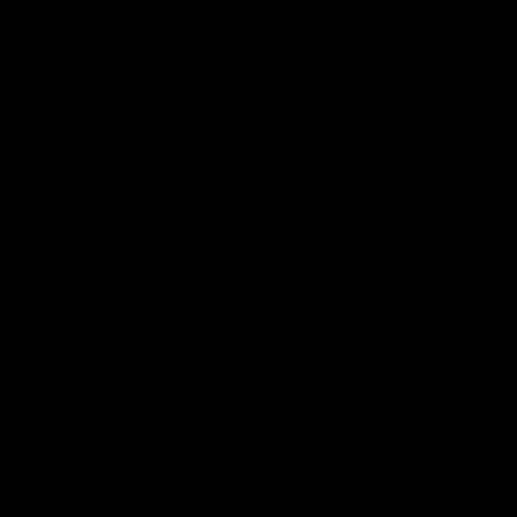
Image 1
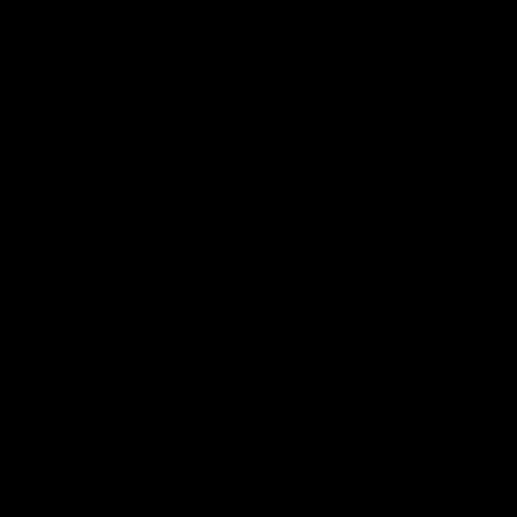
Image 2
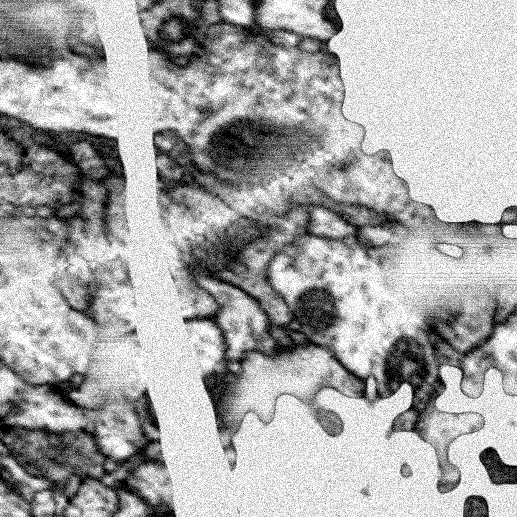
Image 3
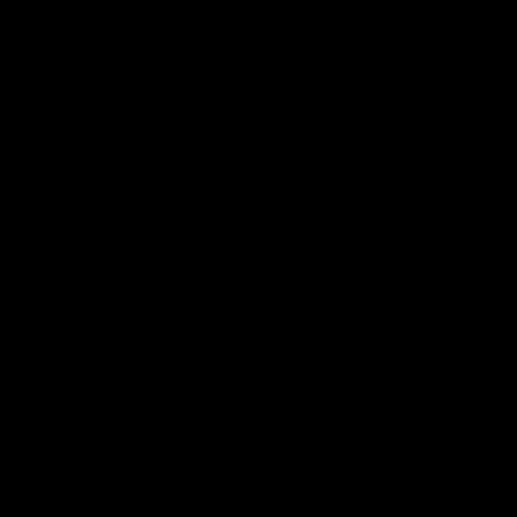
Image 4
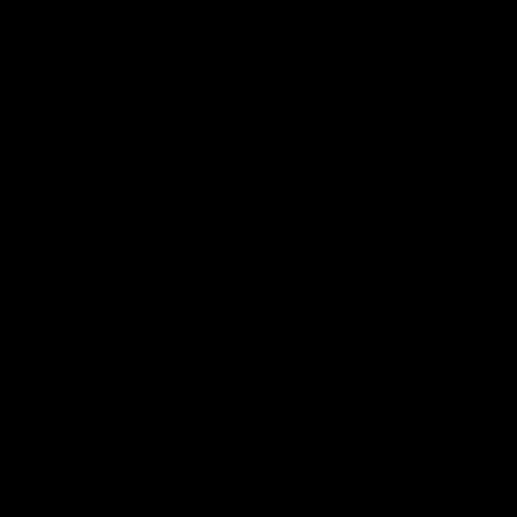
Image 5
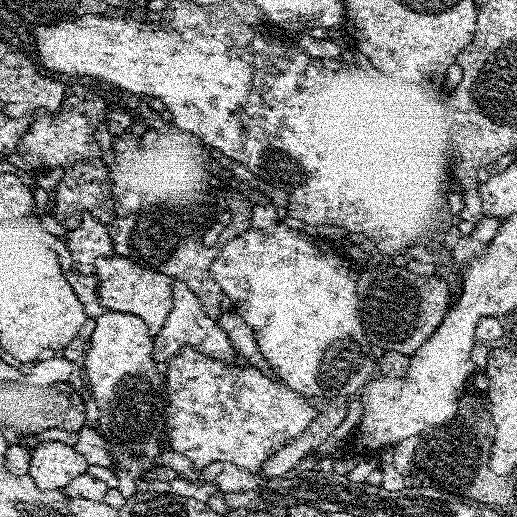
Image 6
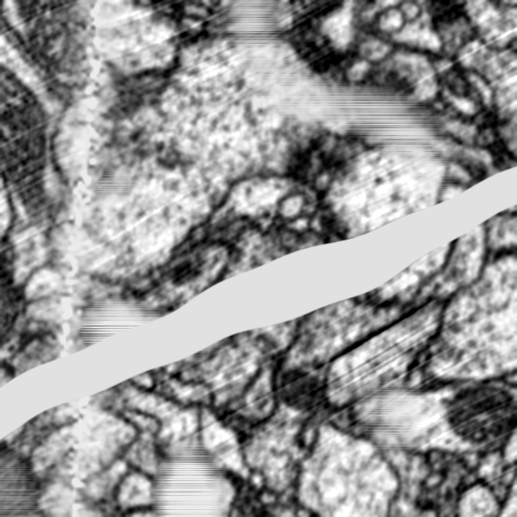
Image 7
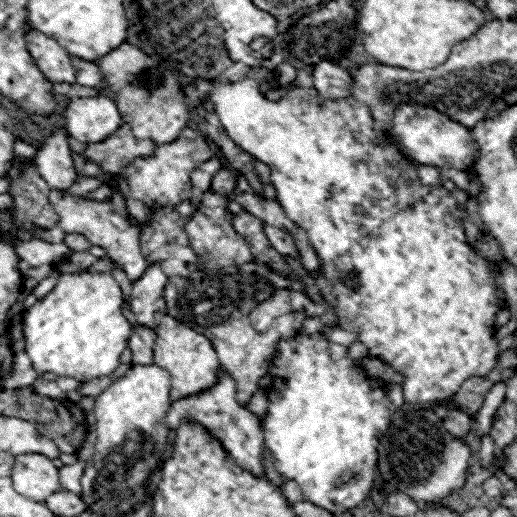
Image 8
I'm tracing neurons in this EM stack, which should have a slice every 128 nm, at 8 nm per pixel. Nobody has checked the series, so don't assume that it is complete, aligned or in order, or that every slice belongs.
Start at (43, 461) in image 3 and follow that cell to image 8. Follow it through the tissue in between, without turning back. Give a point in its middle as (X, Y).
(53, 418)

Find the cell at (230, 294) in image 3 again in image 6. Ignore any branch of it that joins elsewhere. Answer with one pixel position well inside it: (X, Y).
(188, 326)

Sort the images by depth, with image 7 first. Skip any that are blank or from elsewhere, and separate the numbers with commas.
7, 8, 6, 3

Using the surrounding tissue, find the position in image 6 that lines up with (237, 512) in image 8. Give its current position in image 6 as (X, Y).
(250, 429)

